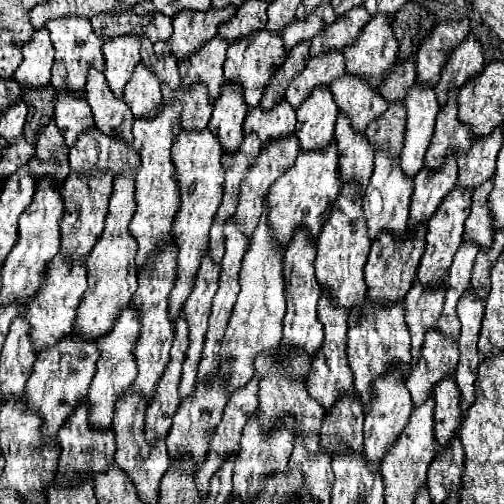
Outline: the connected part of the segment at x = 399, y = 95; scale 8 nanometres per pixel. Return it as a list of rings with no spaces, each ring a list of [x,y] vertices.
[[[403,61],[391,69],[391,73],[381,81],[381,97],[385,97],[387,103],[393,101],[405,101],[409,87],[415,83],[415,61]]]

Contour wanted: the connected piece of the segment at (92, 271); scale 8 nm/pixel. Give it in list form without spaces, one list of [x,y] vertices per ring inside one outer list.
[[[125,173],[113,181],[113,193],[109,199],[109,213],[105,221],[105,229],[97,239],[95,247],[85,259],[87,267],[87,291],[81,297],[81,305],[77,307],[75,329],[81,329],[81,337],[103,337],[119,317],[121,309],[131,303],[131,297],[137,289],[137,241],[129,233],[129,221],[135,213],[135,179],[133,175]]]

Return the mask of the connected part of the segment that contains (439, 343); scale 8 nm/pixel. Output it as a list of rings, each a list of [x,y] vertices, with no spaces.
[[[431,329],[425,335],[421,361],[411,365],[411,373],[405,381],[405,387],[409,389],[415,407],[423,405],[425,397],[429,397],[433,387],[441,379],[451,377],[455,373],[457,361],[459,361],[457,341],[451,341],[437,329]]]

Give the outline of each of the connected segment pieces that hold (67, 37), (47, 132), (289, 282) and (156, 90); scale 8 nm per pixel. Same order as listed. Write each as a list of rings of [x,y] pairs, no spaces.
[[[63,17],[63,19],[53,19],[47,23],[47,29],[51,33],[51,41],[55,47],[55,63],[53,63],[53,75],[51,75],[51,85],[57,91],[67,91],[75,95],[85,93],[85,83],[87,83],[87,73],[89,67],[93,65],[103,73],[103,39],[97,37],[91,29],[91,23],[81,17]]]
[[[49,121],[47,127],[37,135],[35,149],[35,159],[31,159],[33,179],[41,181],[41,177],[57,177],[57,181],[63,185],[65,177],[71,173],[67,161],[69,149],[55,121]]]
[[[301,229],[295,233],[291,245],[285,251],[285,299],[287,299],[287,313],[283,319],[283,339],[281,349],[289,349],[289,345],[297,345],[315,357],[315,351],[321,347],[323,341],[323,325],[317,319],[317,301],[321,297],[321,287],[315,279],[315,253],[317,247]]]
[[[139,63],[125,85],[125,103],[135,117],[153,117],[161,107],[161,85],[149,67]]]

